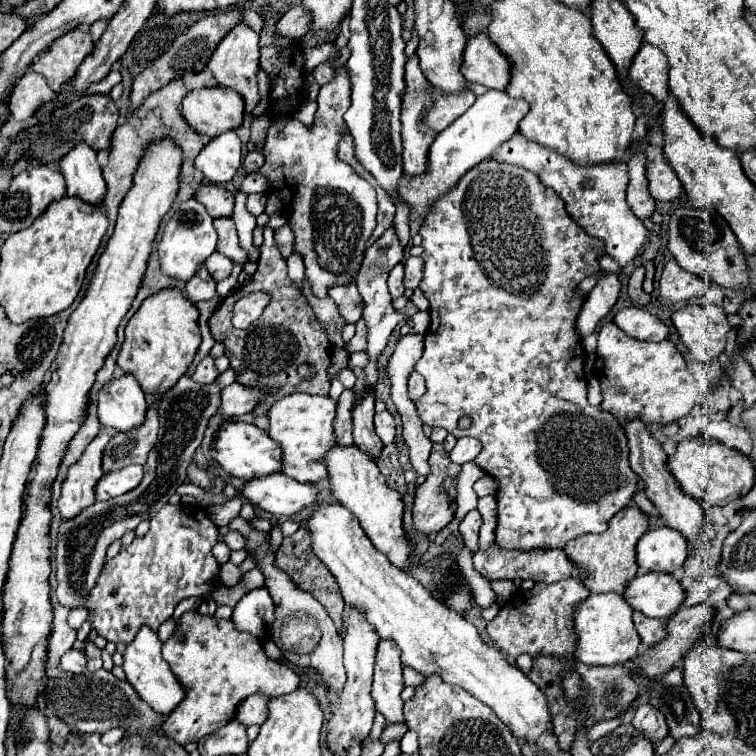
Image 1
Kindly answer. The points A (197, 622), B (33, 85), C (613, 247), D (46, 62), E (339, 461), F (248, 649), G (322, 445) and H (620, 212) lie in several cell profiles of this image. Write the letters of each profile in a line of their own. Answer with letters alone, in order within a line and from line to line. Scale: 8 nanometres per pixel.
A F
B
C H
D
E
G

